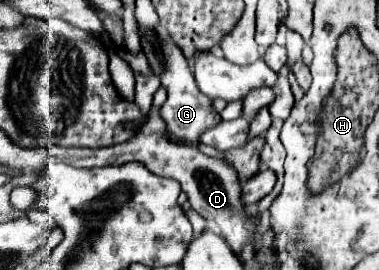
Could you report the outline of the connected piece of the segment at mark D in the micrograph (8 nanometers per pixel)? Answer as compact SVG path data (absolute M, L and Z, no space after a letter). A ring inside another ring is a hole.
M155 113L149 117L149 121L141 127L141 131L123 145L111 145L105 149L69 149L69 161L75 163L75 167L105 167L105 165L125 165L127 161L139 161L151 169L151 173L161 177L171 177L181 183L181 189L189 197L191 209L195 209L199 215L203 215L207 221L215 221L223 235L227 237L227 243L235 253L241 251L243 245L251 243L257 231L257 221L247 217L247 211L241 203L241 185L237 179L237 173L227 165L223 159L207 157L195 147L179 147L167 141L163 135L163 119Z

